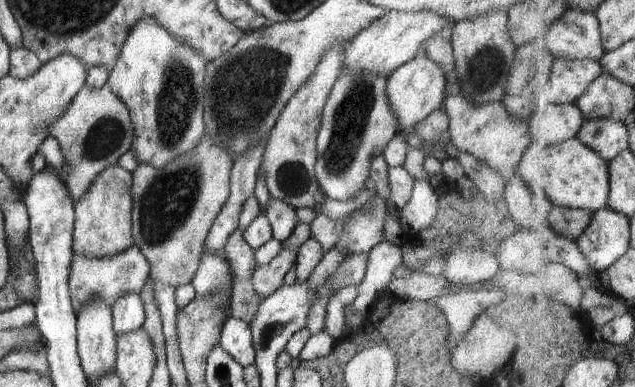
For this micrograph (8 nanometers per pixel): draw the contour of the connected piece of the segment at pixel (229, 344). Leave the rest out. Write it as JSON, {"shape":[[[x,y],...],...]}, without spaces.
{"shape":[[[229,317],[222,326],[219,345],[243,368],[254,364],[256,354],[252,345],[252,334],[245,321]]]}

